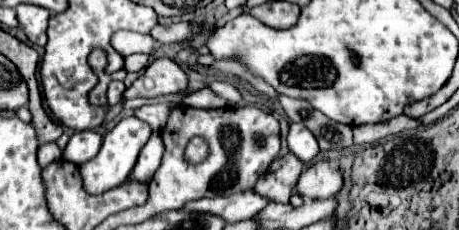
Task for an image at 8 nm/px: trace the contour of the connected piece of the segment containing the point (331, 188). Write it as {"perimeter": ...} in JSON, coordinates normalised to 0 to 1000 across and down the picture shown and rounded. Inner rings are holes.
{"perimeter":[[[693,700],[667,743],[658,743],[641,839],[671,865],[715,865],[728,857],[745,813],[741,735],[719,735],[715,700]]]}

